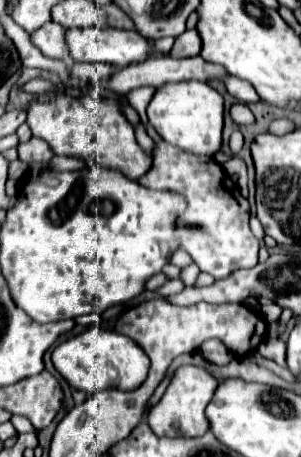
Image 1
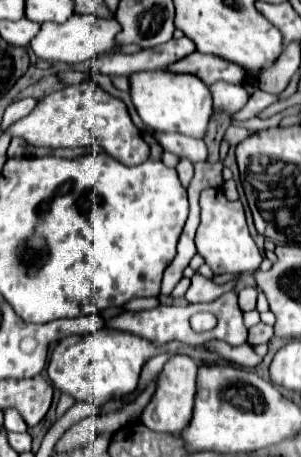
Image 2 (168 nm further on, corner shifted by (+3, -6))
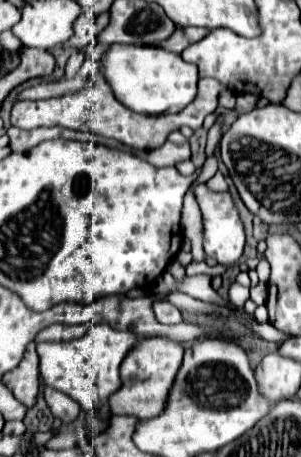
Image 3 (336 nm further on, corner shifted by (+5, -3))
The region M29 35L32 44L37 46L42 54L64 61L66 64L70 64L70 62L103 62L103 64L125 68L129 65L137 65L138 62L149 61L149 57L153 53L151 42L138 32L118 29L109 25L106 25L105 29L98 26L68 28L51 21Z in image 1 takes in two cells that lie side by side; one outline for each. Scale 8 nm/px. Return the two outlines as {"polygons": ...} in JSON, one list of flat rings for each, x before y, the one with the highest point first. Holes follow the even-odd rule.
{"polygons":[[[51,21,40,26,40,28,34,30,34,33,29,33,29,35,32,44,37,46,42,54,70,64,64,43,64,27]],[[106,25,105,29,98,26,86,28,64,27,64,43,70,62,103,62,107,65,125,68,137,65,138,62,149,61,152,55,151,42,133,30,118,29]]]}

